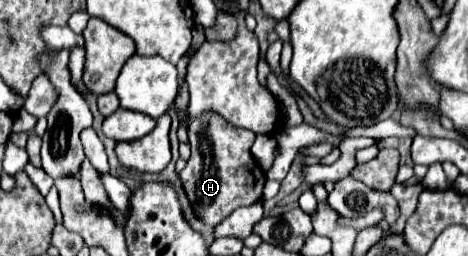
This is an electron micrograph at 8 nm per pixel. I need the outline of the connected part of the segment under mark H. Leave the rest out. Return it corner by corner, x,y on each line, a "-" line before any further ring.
200,115
200,119
190,121
188,137
192,155
180,173
180,181
196,217
204,225
216,225
236,207
248,207
262,197
266,173
260,165
256,165
250,153
256,139
252,131
232,127
226,119
220,119
220,115

